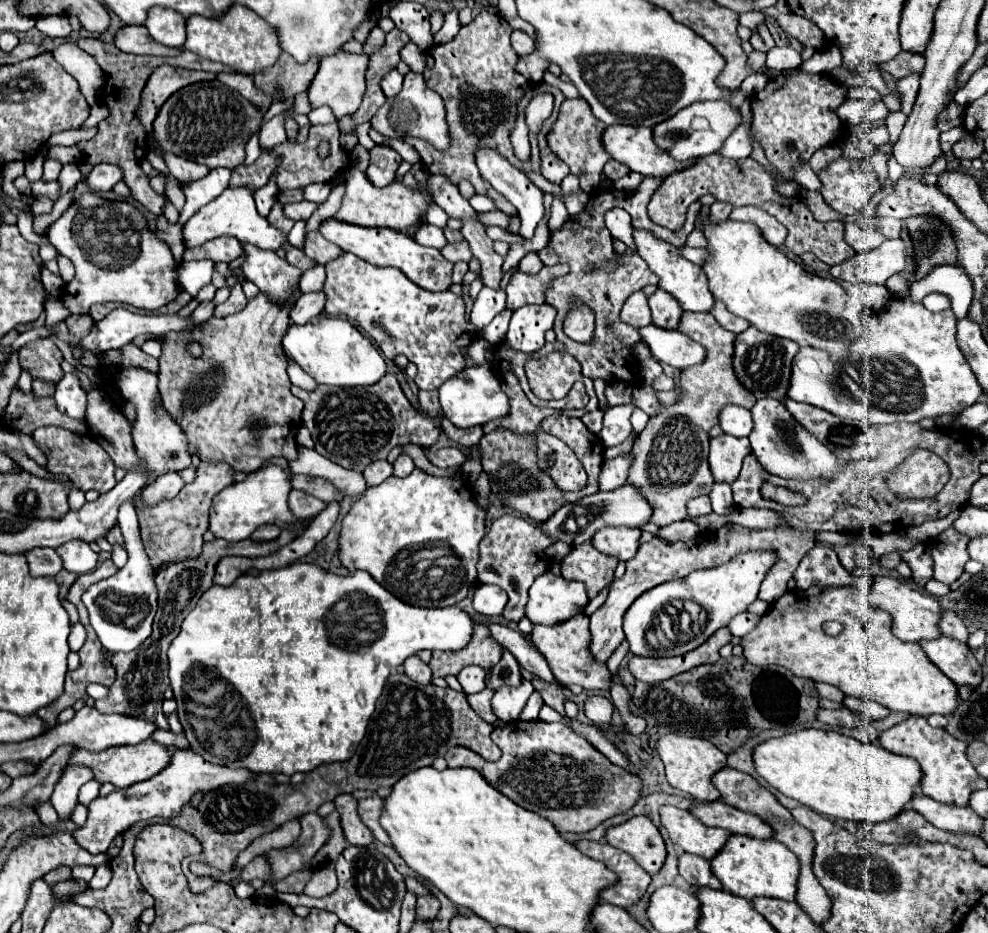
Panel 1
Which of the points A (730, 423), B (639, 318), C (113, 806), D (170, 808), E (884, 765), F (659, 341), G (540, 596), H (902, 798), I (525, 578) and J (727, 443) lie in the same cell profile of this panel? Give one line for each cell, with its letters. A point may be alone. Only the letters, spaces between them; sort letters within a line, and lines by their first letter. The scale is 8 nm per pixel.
A
B
C D
E H
F
G
I
J

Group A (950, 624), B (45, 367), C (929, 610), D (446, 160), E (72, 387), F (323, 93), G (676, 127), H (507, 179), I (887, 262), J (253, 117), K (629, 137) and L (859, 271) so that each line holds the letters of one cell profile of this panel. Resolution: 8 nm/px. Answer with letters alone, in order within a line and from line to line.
A
B
C
D
E
F
G
H
I L
J
K

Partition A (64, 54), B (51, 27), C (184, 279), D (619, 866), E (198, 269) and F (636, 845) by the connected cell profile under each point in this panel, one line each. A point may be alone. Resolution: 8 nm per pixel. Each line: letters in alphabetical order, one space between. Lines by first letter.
A
B
C E
D
F

